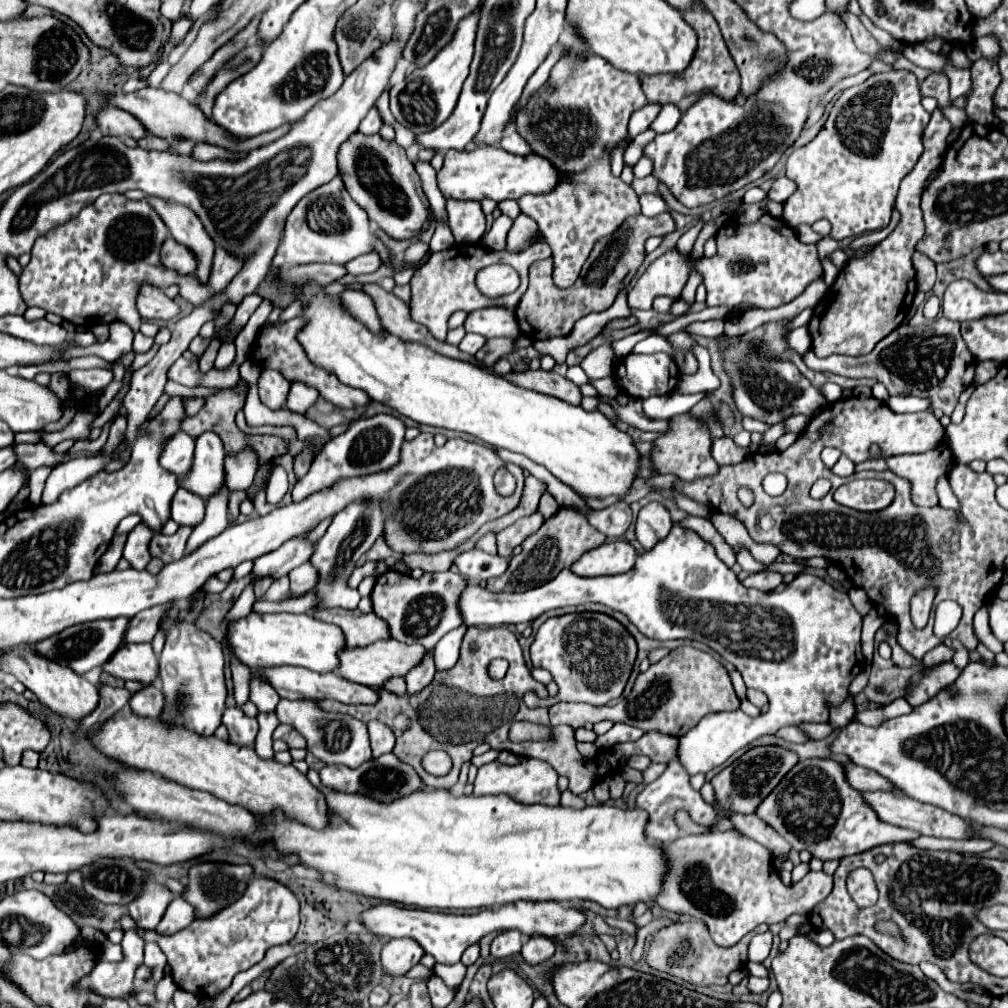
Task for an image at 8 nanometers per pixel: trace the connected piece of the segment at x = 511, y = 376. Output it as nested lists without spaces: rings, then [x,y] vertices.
[[[525,370],[525,372],[509,372],[503,378],[513,382],[515,386],[521,386],[521,388],[527,388],[527,390],[541,390],[541,394],[561,398],[569,404],[579,404],[581,402],[579,386],[575,386],[567,378],[559,376],[557,372]]]

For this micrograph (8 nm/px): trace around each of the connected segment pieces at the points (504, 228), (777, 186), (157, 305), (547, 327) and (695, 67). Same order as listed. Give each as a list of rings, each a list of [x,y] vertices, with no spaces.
[[[498,207],[493,211],[492,215],[494,218],[499,218],[493,222],[491,230],[483,236],[481,242],[483,242],[483,246],[487,246],[491,250],[505,250],[505,236],[509,232],[513,220],[509,216],[502,214]]]
[[[777,178],[769,190],[769,198],[775,202],[785,202],[789,196],[793,196],[797,192],[797,184],[789,178]]]
[[[153,286],[141,288],[137,298],[137,310],[141,312],[143,320],[163,320],[163,322],[169,322],[181,314],[179,304],[167,298],[163,290]]]
[[[663,212],[655,218],[645,218],[643,214],[631,216],[621,224],[613,236],[607,236],[605,240],[599,240],[585,262],[585,268],[581,272],[581,278],[567,290],[561,290],[553,284],[551,272],[553,272],[553,260],[541,260],[531,266],[529,274],[529,288],[523,294],[519,306],[517,306],[517,322],[523,334],[527,334],[531,340],[547,340],[555,336],[567,336],[575,322],[591,312],[607,310],[623,284],[629,284],[629,280],[635,276],[637,268],[643,262],[645,256],[645,240],[649,236],[665,236],[669,232],[675,232],[675,220],[669,212]]]
[[[693,8],[693,12],[683,12],[683,16],[699,36],[697,58],[693,58],[693,64],[689,64],[689,68],[681,76],[639,76],[647,100],[661,106],[675,104],[681,112],[685,112],[705,94],[715,94],[731,102],[739,94],[741,80],[739,80],[739,70],[729,54],[729,48],[725,46],[717,20],[709,12],[701,12],[701,8]]]

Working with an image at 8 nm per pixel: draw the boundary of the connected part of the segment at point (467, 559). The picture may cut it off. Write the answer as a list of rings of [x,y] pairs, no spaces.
[[[477,548],[459,554],[453,564],[459,568],[461,576],[465,576],[471,584],[479,584],[481,580],[501,576],[509,566],[509,562],[503,560],[501,556],[491,556]]]

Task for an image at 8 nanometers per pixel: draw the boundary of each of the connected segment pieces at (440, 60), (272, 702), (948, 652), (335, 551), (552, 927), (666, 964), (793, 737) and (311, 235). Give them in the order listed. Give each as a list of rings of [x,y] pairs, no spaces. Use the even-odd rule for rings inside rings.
[[[473,12],[473,16],[467,16],[465,20],[461,20],[453,40],[429,64],[411,72],[403,82],[391,86],[391,90],[389,90],[391,112],[397,118],[397,122],[401,122],[413,134],[429,132],[429,130],[441,126],[451,116],[451,112],[457,104],[457,98],[461,94],[461,86],[469,74],[469,64],[473,58],[475,30],[477,30],[477,12]]]
[[[253,676],[249,700],[259,708],[259,712],[273,712],[279,702],[279,696],[277,696],[277,690],[265,678]]]
[[[939,644],[937,648],[933,648],[931,652],[925,654],[925,658],[923,658],[923,668],[931,670],[931,668],[943,664],[943,662],[951,662],[951,660],[953,660],[953,654],[955,654],[953,648],[949,648],[949,646],[945,646],[945,644]]]
[[[375,500],[369,504],[349,504],[345,512],[339,512],[333,518],[331,526],[327,528],[325,536],[315,544],[315,552],[309,558],[311,566],[319,574],[319,580],[313,588],[313,594],[317,596],[317,604],[313,606],[313,612],[317,612],[319,608],[345,608],[345,610],[357,608],[361,596],[357,590],[349,588],[347,582],[361,554],[367,552],[371,544],[381,536],[381,524],[383,524],[383,516]]]
[[[381,902],[361,912],[359,920],[371,934],[389,936],[389,938],[413,938],[437,962],[455,964],[459,962],[465,948],[469,948],[471,944],[477,944],[489,932],[515,928],[527,936],[535,936],[535,934],[567,936],[567,934],[573,934],[585,922],[585,916],[579,910],[563,908],[559,902],[553,902],[553,904],[517,902],[517,904],[507,904],[505,908],[497,908],[497,910],[483,910],[471,916],[455,916],[455,914],[431,912],[431,910],[419,910],[419,908],[401,908],[397,904]]]
[[[677,922],[677,924],[669,924],[665,928],[661,928],[653,940],[651,940],[651,948],[647,950],[647,964],[655,970],[673,974],[677,978],[683,978],[695,986],[713,986],[713,984],[727,984],[727,974],[733,970],[741,970],[745,968],[747,960],[747,948],[749,942],[755,934],[765,932],[769,926],[757,926],[753,932],[749,932],[747,936],[743,936],[743,940],[739,940],[735,946],[731,948],[721,948],[717,946],[711,936],[709,930],[705,928],[703,922]]]
[[[787,726],[787,728],[781,728],[779,732],[777,732],[777,736],[783,736],[785,740],[791,740],[791,742],[809,742],[809,736],[807,736],[807,732],[805,730],[801,730],[801,728],[797,728],[797,726]]]
[[[337,174],[331,182],[323,184],[321,188],[315,188],[309,196],[297,202],[297,206],[287,218],[281,244],[273,258],[273,266],[281,268],[285,264],[295,266],[295,264],[311,264],[311,262],[345,264],[351,258],[357,258],[369,250],[377,250],[381,254],[381,260],[389,264],[389,254],[385,246],[369,230],[367,214],[345,192],[341,174]]]

